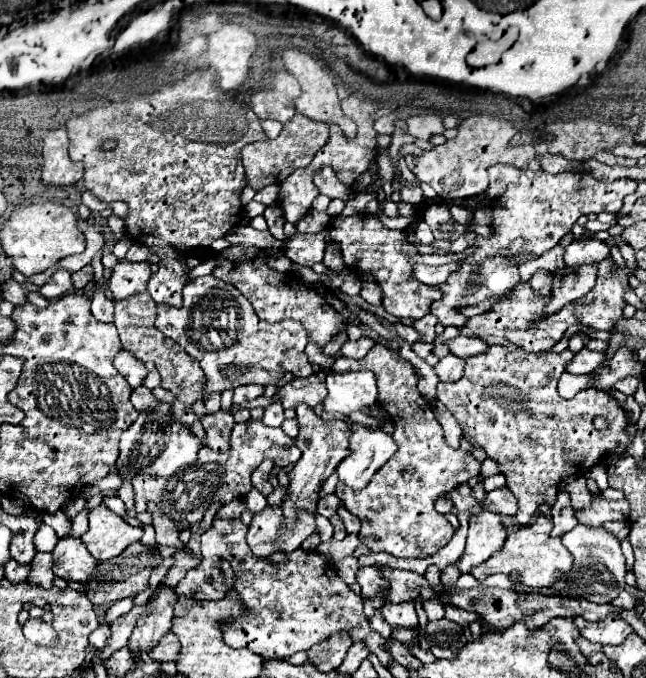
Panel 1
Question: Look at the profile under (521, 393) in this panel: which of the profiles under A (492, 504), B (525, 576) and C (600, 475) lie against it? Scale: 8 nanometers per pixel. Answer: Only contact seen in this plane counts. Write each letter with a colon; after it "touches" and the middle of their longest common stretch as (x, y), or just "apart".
A: touches (516, 498)
B: touches (530, 522)
C: touches (593, 466)

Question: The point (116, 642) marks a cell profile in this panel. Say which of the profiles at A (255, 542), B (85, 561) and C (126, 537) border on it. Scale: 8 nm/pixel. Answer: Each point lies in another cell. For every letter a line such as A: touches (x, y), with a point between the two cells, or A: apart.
A: apart
B: apart
C: apart

